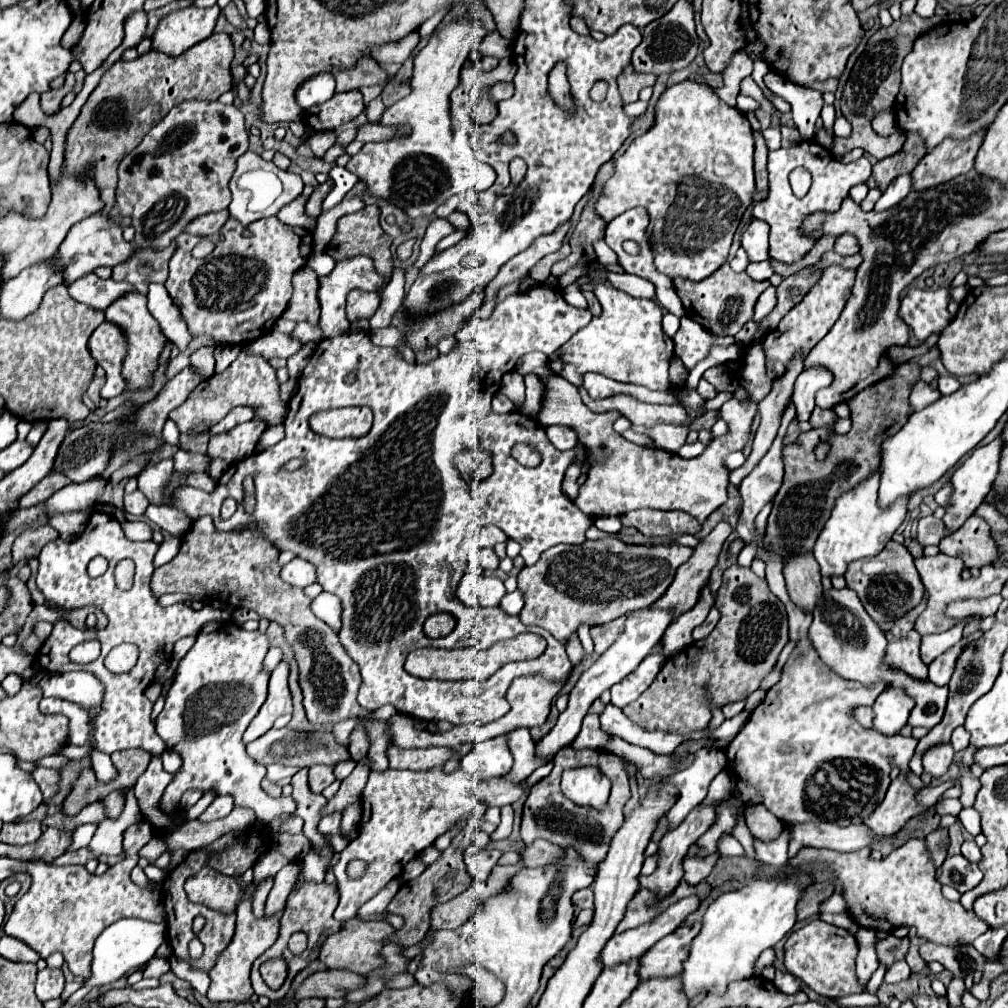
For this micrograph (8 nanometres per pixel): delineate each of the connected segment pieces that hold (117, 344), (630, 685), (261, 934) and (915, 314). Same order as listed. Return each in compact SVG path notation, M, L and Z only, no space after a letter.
M100 324L100 328L90 336L90 354L104 368L108 382L100 388L100 398L110 400L116 398L124 388L124 378L120 376L122 358L126 354L126 338L124 332L114 324Z
M652 652L650 656L646 656L646 660L642 660L642 664L630 674L626 676L626 680L614 684L614 688L610 688L612 692L612 704L618 708L624 708L626 704L634 702L646 688L651 684L656 675L664 664L664 656L658 652Z
M247 899L239 905L236 915L236 932L232 936L232 942L226 946L226 950L220 952L220 956L210 972L212 984L206 994L210 1002L244 1002L244 1000L248 1000L254 994L252 984L250 984L250 968L252 968L254 960L258 956L262 956L278 938L282 910L272 918L254 918L251 900Z
M970 286L918 290L912 288L900 302L900 318L912 328L918 340L926 340L934 332L942 332L952 316L948 312L950 302L960 302L968 294Z

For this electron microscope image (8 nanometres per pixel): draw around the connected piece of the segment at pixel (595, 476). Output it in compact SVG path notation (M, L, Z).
M758 330L752 336L742 358L742 372L738 372L738 382L746 390L748 402L742 402L732 396L728 402L722 404L720 412L722 412L722 419L728 424L728 432L716 438L714 442L710 442L706 452L692 460L684 460L676 454L656 448L640 448L624 440L620 434L612 430L612 420L620 416L618 412L604 412L604 414L590 412L582 404L578 388L574 388L564 378L550 374L548 368L536 368L534 374L542 376L542 382L546 384L546 404L542 404L542 412L538 412L536 420L544 428L552 424L564 424L576 428L580 442L586 444L586 448L598 458L598 464L594 464L592 470L588 472L588 480L579 486L579 495L574 500L574 504L591 518L620 516L624 512L638 510L638 508L656 508L656 510L682 510L694 516L698 522L704 522L718 506L722 506L728 498L726 492L728 470L722 466L722 460L726 454L742 450L742 446L746 444L758 400L762 400L770 392L770 384L772 384L764 366L766 354L762 352L762 340L764 340L762 336L766 336L764 330Z

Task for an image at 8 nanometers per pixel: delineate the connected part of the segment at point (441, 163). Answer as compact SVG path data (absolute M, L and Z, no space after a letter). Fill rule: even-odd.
M454 20L434 32L428 44L414 56L412 94L386 108L380 124L408 124L412 134L380 144L364 144L364 148L350 158L348 170L358 174L372 196L386 198L402 208L410 218L434 214L450 196L462 194L468 188L486 190L494 182L494 170L474 158L468 130L450 130L452 118L448 110L450 92L458 86L460 68L486 38L488 30L476 20Z

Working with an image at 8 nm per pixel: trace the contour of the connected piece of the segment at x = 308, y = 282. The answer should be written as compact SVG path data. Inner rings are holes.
M304 266L292 279L293 294L282 317L298 319L308 324L318 324L320 304L318 304L318 276L314 270Z

